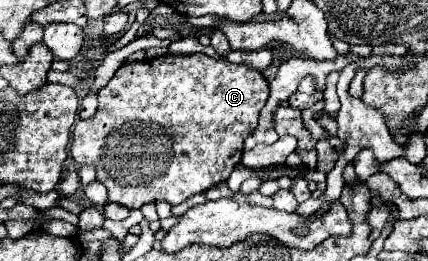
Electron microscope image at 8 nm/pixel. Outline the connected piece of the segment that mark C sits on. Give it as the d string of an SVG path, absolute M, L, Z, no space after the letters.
M192 53L192 55L162 55L162 57L154 57L154 59L144 59L138 63L130 63L130 65L122 65L116 75L110 79L110 83L106 87L102 87L98 91L98 109L94 113L94 117L90 119L80 119L74 125L72 131L72 147L70 147L70 155L74 161L78 161L80 165L94 165L98 181L108 189L108 199L114 203L120 203L128 209L140 209L144 203L158 203L158 201L166 201L170 205L178 205L184 199L208 191L210 187L224 183L228 179L228 175L232 173L232 169L240 163L242 151L244 151L244 139L246 133L250 133L250 129L254 129L254 125L258 123L258 113L264 107L268 99L268 81L262 77L260 71L252 69L250 65L238 65L238 63L230 63L226 57L210 57L204 53Z

